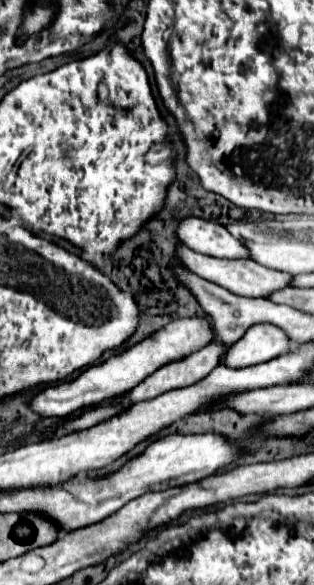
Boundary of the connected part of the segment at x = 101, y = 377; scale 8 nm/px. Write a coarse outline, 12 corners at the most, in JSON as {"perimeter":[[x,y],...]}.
{"perimeter":[[180,318],[78,378],[32,410],[68,416],[132,390],[212,342],[208,318]]}

